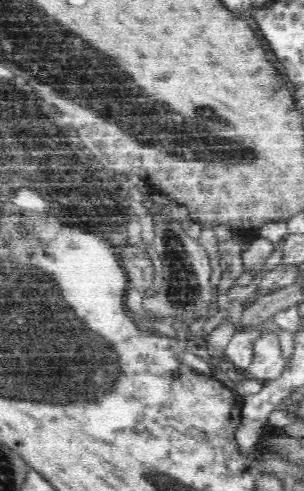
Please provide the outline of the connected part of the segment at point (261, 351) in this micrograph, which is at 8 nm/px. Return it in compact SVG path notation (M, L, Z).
M275 332L261 334L253 341L254 356L247 371L251 378L262 382L277 379L286 368L281 354L281 337Z

